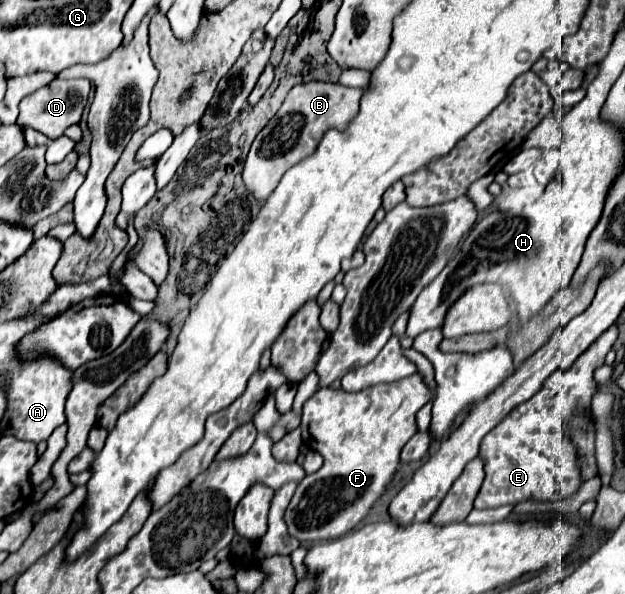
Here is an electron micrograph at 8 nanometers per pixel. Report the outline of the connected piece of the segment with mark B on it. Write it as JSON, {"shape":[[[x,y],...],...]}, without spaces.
{"shape":[[[309,81],[295,85],[277,115],[267,123],[267,127],[255,137],[251,151],[245,159],[243,183],[249,195],[253,195],[261,205],[269,199],[273,189],[277,187],[283,173],[309,157],[325,131],[329,129],[345,129],[355,113],[359,111],[359,101],[363,97],[363,87],[345,87],[341,83],[325,83],[325,81]]]}

